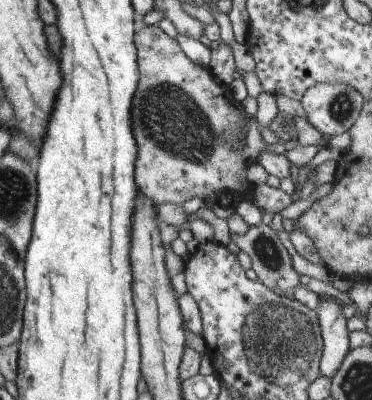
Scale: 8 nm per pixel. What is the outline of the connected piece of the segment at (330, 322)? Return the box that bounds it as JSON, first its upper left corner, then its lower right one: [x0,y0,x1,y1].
[316,297,351,378]

